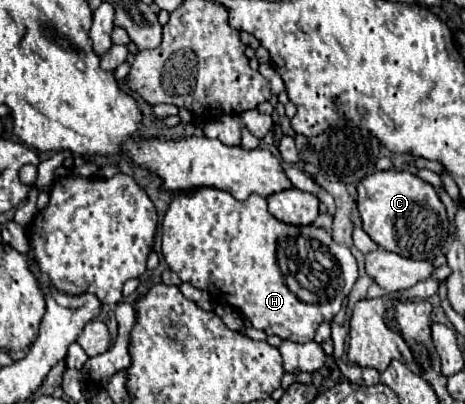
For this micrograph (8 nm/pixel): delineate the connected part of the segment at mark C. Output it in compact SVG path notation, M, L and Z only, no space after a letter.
M377 171L357 185L357 207L365 233L385 251L411 259L433 259L449 237L449 219L435 189L407 171Z

